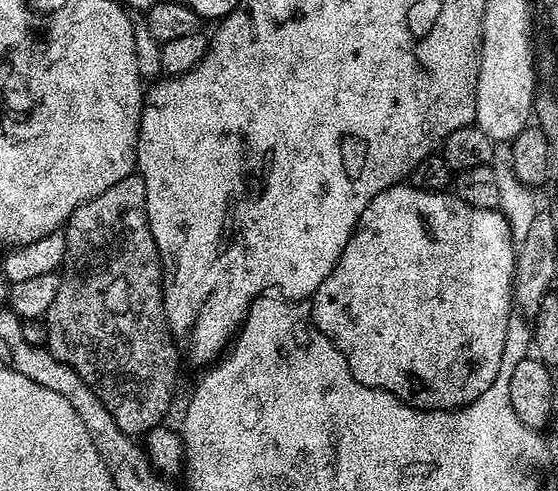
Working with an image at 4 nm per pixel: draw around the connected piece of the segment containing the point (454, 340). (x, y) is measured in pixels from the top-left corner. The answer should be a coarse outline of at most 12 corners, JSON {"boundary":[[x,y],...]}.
{"boundary":[[395,184],[310,301],[361,382],[464,408],[497,378],[516,243]]}

